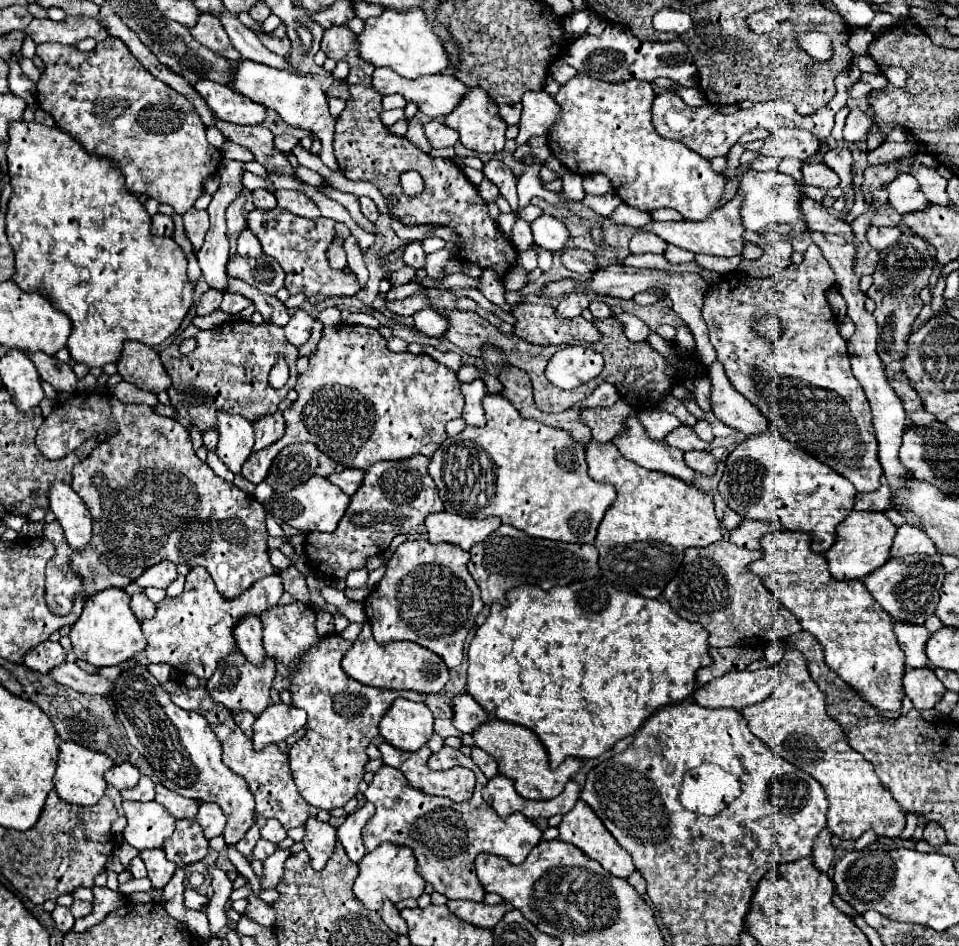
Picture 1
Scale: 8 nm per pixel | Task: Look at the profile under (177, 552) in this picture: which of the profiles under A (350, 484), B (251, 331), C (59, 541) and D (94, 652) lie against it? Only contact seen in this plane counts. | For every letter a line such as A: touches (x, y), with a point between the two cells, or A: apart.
A: apart
B: touches (179, 423)
C: touches (77, 573)
D: touches (106, 588)

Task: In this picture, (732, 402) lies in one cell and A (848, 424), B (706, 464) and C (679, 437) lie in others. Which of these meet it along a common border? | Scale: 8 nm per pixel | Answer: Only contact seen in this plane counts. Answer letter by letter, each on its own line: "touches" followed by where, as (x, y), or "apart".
A: touches (742, 394)
B: apart
C: apart

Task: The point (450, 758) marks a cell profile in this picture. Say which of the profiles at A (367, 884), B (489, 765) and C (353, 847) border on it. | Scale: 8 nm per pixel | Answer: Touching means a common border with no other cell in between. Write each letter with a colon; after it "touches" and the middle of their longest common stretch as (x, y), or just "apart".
A: touches (409, 848)
B: touches (478, 767)
C: touches (365, 824)

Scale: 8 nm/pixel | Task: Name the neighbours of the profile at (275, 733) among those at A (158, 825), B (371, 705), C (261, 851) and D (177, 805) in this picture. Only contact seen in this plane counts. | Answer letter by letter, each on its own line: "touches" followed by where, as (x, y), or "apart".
A: apart
B: touches (303, 710)
C: apart
D: apart

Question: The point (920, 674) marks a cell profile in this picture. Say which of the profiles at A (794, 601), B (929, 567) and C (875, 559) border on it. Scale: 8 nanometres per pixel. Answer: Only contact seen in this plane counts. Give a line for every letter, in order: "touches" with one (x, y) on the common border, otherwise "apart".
A: touches (902, 682)
B: apart
C: apart

